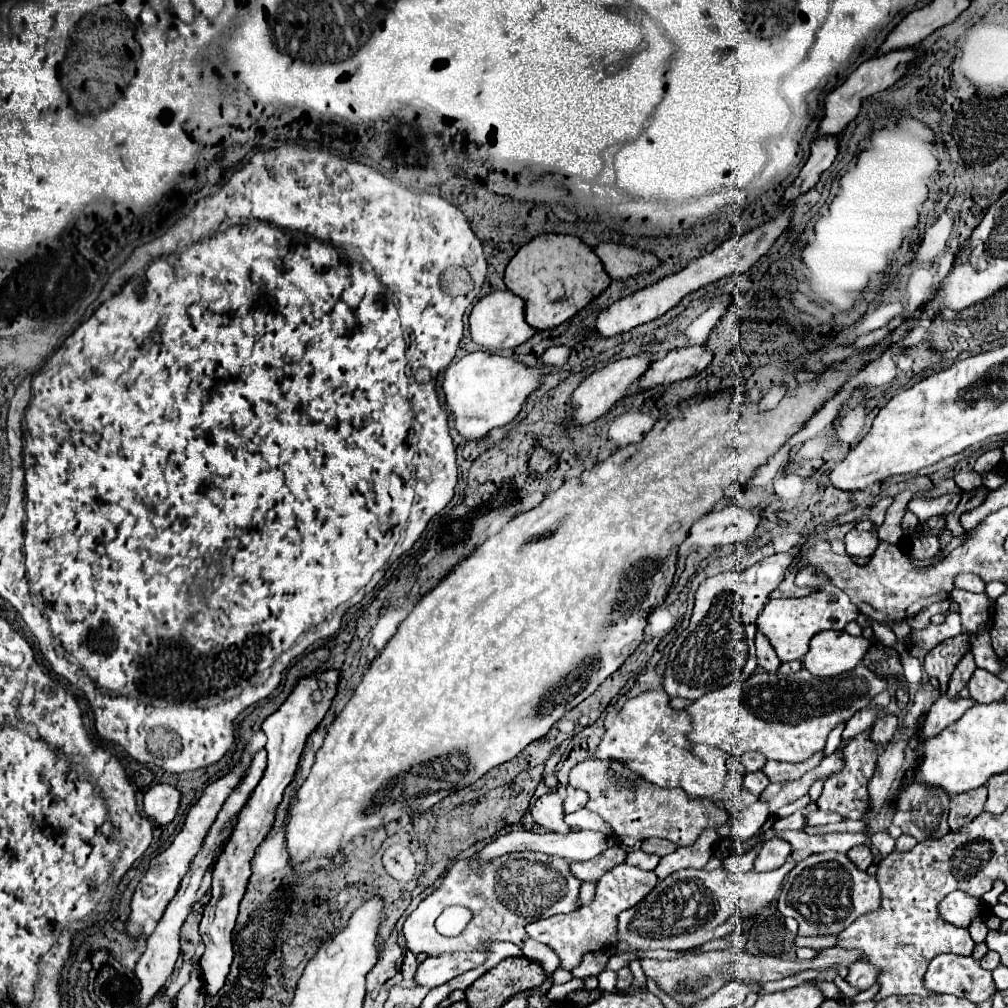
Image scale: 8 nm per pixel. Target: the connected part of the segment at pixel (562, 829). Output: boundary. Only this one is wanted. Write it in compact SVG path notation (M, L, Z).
M550 791L542 795L532 807L532 819L552 833L568 833L570 827L564 823L564 807L562 795L558 791Z

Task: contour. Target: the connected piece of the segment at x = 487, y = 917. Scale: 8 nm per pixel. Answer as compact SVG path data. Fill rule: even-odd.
M528 851L528 853L506 853L502 857L496 857L496 861L486 861L482 863L480 869L472 867L472 857L468 859L458 859L450 865L448 873L444 875L440 887L428 895L412 913L410 917L404 921L404 937L406 937L406 945L412 953L426 953L426 955L440 955L444 951L482 951L482 945L486 941L510 941L514 945L518 945L522 949L522 953L538 963L542 963L546 973L552 973L560 967L558 955L548 947L542 945L538 941L534 941L528 933L526 933L526 925L530 921L536 919L546 919L558 913L572 913L580 907L580 885L582 881L578 881L572 873L570 873L570 865L566 859L560 857L552 857L552 855L544 855L544 853L536 853L536 851ZM450 905L462 905L468 907L472 911L472 919L466 925L466 929L456 935L456 937L444 937L436 931L434 921L436 917Z

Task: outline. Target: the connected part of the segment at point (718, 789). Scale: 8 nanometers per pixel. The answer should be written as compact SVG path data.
M664 689L646 691L638 697L628 699L596 747L594 757L600 761L620 761L644 781L660 787L680 787L692 799L712 799L722 801L722 785L716 781L712 767L698 761L692 753L692 741L686 737L692 733L692 721L686 711L676 711L670 707L670 697Z

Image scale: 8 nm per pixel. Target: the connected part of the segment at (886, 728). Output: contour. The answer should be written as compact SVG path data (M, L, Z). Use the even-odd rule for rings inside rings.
M886 713L886 715L876 719L876 723L872 727L872 741L886 745L886 743L892 741L896 729L898 729L898 717L892 715L892 713Z

